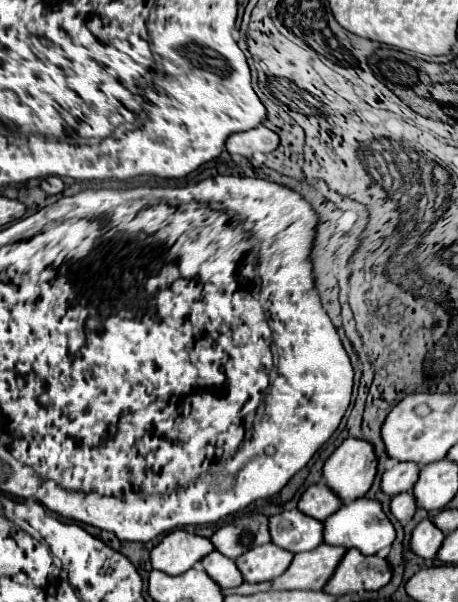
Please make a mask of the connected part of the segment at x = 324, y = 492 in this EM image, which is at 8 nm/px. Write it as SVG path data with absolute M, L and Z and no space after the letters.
M326 483L310 485L298 501L298 509L318 521L324 521L328 515L334 515L342 505L342 499L336 497Z

